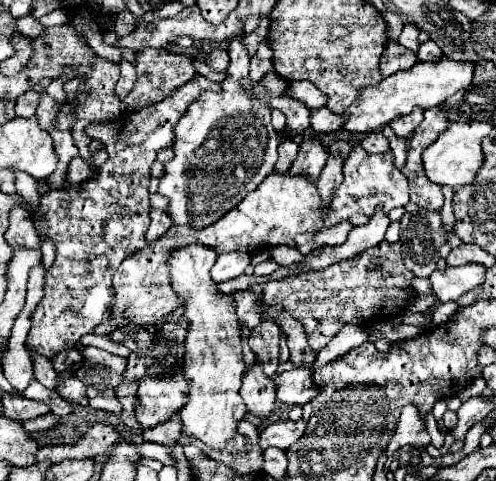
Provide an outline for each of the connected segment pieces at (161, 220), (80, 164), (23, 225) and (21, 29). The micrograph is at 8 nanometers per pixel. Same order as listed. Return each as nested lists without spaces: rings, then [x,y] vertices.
[[[156,208],[150,210],[150,220],[152,220],[152,224],[146,232],[146,240],[148,240],[148,244],[154,244],[154,242],[158,242],[158,238],[162,238],[162,234],[166,234],[166,230],[170,230],[172,222],[162,210],[156,210]]]
[[[74,158],[70,162],[70,168],[68,168],[68,182],[70,184],[76,184],[76,182],[84,182],[92,176],[92,168],[90,164],[84,160],[84,158]]]
[[[24,206],[10,210],[10,226],[6,230],[6,242],[12,248],[40,248],[40,236]]]
[[[32,14],[26,16],[26,18],[18,18],[18,20],[14,22],[14,30],[16,30],[18,34],[28,36],[28,38],[34,38],[34,36],[40,36],[40,34],[42,34],[42,26],[38,24],[38,20],[36,20]]]

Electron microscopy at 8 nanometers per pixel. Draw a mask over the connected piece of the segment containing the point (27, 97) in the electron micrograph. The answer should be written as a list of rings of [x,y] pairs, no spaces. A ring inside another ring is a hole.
[[[36,90],[24,92],[18,100],[16,100],[16,116],[20,118],[32,118],[36,112],[36,104],[40,100],[40,94]]]

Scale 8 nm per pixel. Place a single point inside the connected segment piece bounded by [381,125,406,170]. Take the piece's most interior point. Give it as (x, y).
(397, 148)

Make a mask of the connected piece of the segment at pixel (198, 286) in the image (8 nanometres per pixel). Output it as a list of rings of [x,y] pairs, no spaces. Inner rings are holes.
[[[190,244],[178,250],[172,250],[168,254],[168,270],[170,270],[170,286],[182,300],[184,318],[188,320],[188,336],[184,342],[186,348],[186,378],[188,378],[188,390],[186,390],[186,404],[182,408],[182,432],[194,438],[200,438],[210,448],[224,448],[224,442],[230,440],[236,432],[238,422],[246,414],[246,406],[238,394],[242,386],[244,376],[244,362],[242,362],[242,348],[240,348],[240,322],[234,314],[234,298],[232,294],[222,294],[218,290],[218,284],[210,278],[210,268],[216,262],[216,252],[210,250],[210,246],[202,244]]]

